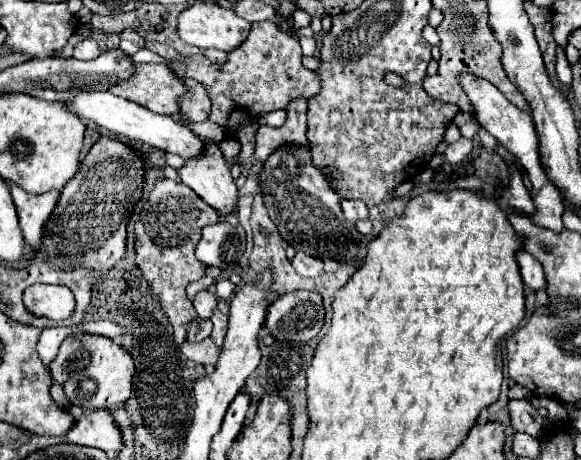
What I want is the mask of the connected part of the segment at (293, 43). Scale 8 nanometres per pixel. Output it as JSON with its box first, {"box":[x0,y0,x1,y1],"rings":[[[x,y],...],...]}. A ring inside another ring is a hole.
{"box":[146,21,320,137],"rings":[[[274,21],[252,23],[252,31],[248,39],[238,49],[228,53],[228,59],[224,65],[210,63],[202,53],[194,57],[182,57],[172,47],[162,43],[148,41],[146,47],[158,53],[160,57],[168,59],[170,67],[180,79],[192,77],[206,87],[208,97],[212,101],[210,121],[222,125],[228,137],[234,137],[234,131],[246,119],[254,119],[256,115],[268,113],[274,109],[288,109],[288,103],[292,99],[298,99],[298,97],[310,99],[320,91],[318,73],[306,69],[300,63],[302,51],[300,51],[298,39],[284,33]],[[176,61],[182,61],[182,63],[176,63]]]}

